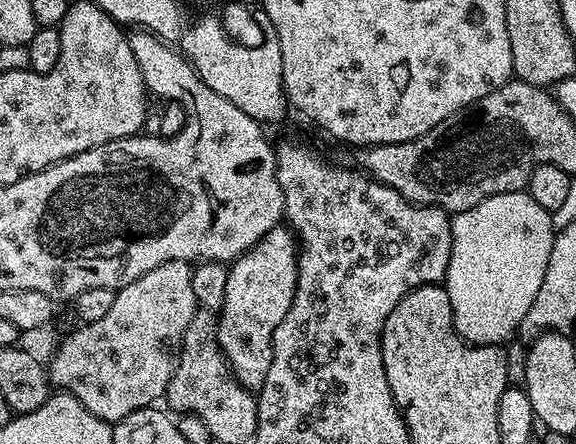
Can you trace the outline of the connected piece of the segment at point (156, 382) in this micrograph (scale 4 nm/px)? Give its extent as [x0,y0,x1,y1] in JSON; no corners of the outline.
[49,261,197,423]

